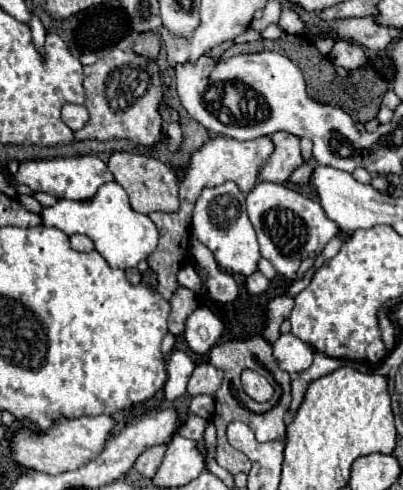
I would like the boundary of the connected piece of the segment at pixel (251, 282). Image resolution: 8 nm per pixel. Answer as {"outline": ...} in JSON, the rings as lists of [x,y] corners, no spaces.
{"outline":[[[255,272],[251,278],[247,278],[247,290],[251,294],[261,294],[268,289],[270,281],[261,274],[261,272]]]}

